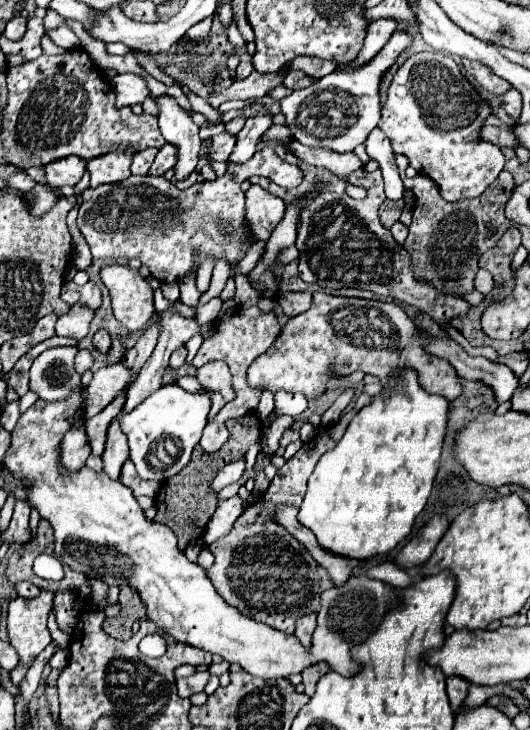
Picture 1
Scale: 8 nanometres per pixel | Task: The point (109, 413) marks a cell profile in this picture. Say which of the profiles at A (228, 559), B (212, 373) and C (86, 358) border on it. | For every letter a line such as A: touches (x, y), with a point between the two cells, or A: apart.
A: apart
B: apart
C: apart

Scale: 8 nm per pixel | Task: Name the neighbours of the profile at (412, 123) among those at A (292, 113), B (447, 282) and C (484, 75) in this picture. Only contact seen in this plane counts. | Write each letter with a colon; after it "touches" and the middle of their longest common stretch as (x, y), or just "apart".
A: touches (380, 116)
B: touches (442, 196)
C: touches (462, 69)

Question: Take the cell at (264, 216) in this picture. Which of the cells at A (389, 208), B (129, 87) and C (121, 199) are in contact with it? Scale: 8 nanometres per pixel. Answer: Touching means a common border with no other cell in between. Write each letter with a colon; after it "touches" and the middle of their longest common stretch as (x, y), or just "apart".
A: apart
B: apart
C: touches (246, 219)

